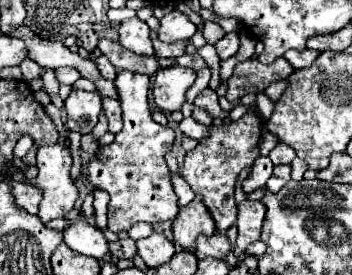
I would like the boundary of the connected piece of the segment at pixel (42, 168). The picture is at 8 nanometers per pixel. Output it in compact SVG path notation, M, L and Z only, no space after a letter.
M57 142L53 146L41 146L37 150L37 168L39 174L27 180L27 184L43 192L39 218L43 222L63 218L69 210L73 210L73 204L79 198L79 190L69 178L71 154L65 144Z

